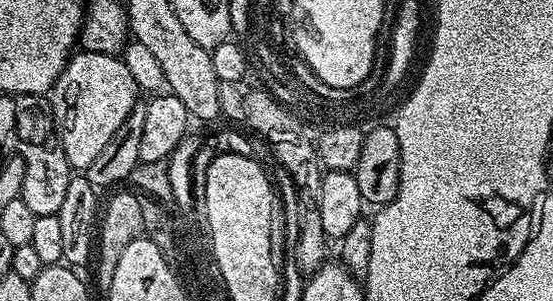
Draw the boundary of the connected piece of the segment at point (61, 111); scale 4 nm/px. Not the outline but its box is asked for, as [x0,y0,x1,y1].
[49,51,141,171]

